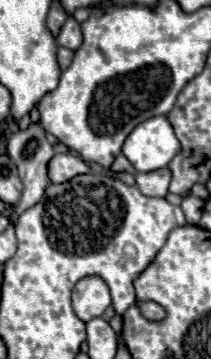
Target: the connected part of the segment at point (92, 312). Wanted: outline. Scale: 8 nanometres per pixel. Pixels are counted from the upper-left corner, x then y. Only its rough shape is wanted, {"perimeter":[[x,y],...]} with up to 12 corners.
{"perimeter":[[82,277],[72,305],[82,321],[100,317],[110,305],[104,279]]}

